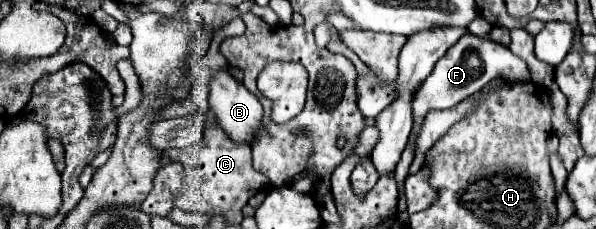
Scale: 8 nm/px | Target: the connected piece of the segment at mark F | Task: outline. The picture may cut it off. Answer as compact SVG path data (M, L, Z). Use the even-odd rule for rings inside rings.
M464 35L456 45L452 45L446 51L444 57L438 59L438 63L434 65L434 71L426 77L424 83L420 83L420 87L414 93L414 99L412 99L414 127L410 133L410 149L416 151L416 139L420 135L420 127L424 125L422 119L428 115L428 111L456 107L460 101L478 93L492 79L498 79L498 77L506 77L508 81L530 81L528 63L500 43L486 41L476 35Z

